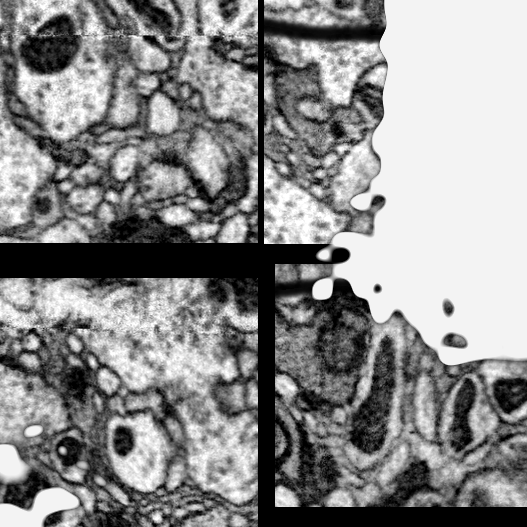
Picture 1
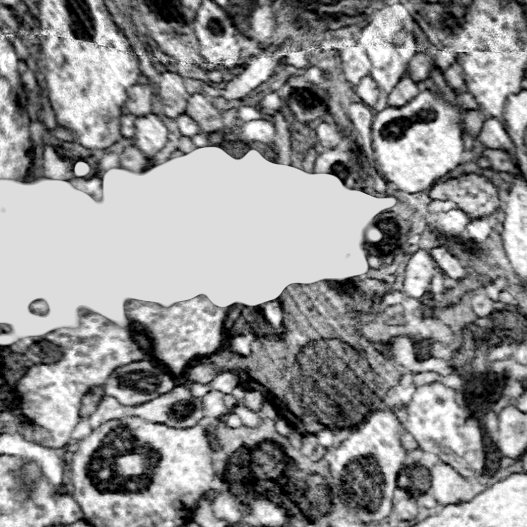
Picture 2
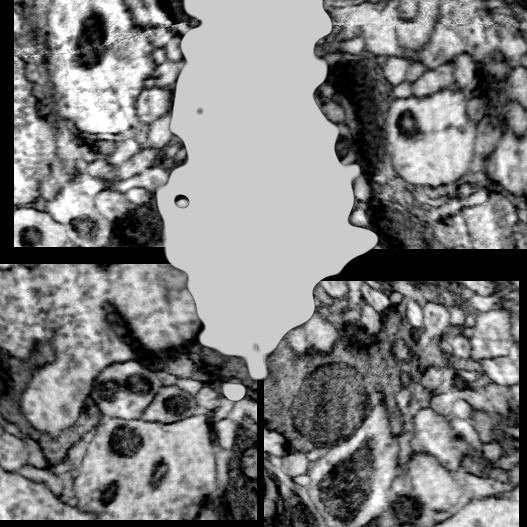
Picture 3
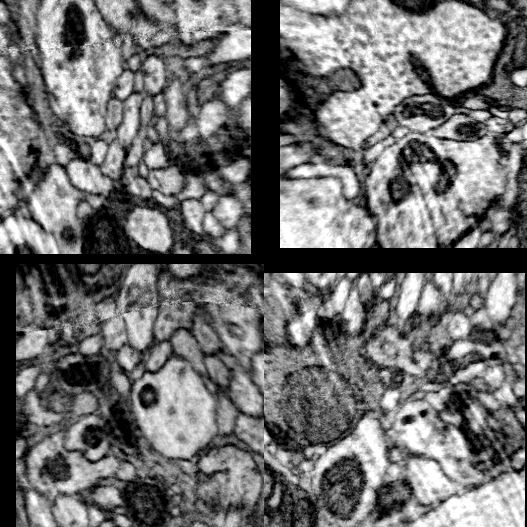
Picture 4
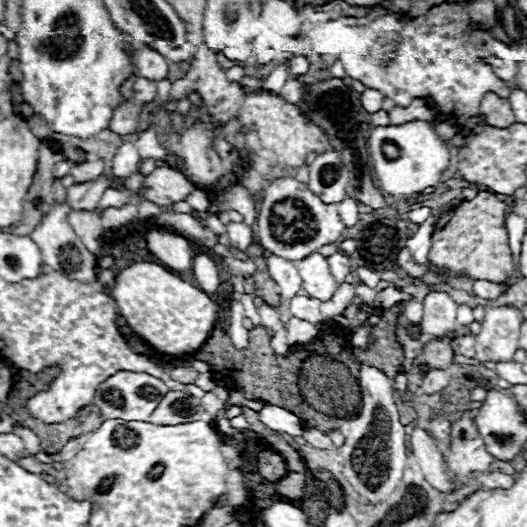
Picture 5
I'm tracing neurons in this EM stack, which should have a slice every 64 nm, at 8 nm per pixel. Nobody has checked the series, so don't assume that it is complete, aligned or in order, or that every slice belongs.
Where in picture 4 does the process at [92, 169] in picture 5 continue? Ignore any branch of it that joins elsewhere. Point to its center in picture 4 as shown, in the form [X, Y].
[99, 151]

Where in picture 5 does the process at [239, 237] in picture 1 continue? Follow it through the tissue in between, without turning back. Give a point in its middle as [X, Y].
[242, 236]

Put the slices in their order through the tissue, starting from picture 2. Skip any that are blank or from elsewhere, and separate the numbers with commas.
2, 4, 3, 5, 1

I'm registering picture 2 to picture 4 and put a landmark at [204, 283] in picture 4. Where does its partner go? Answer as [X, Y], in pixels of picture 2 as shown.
[466, 32]

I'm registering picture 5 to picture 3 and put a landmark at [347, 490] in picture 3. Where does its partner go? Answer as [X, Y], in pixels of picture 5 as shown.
[372, 467]

